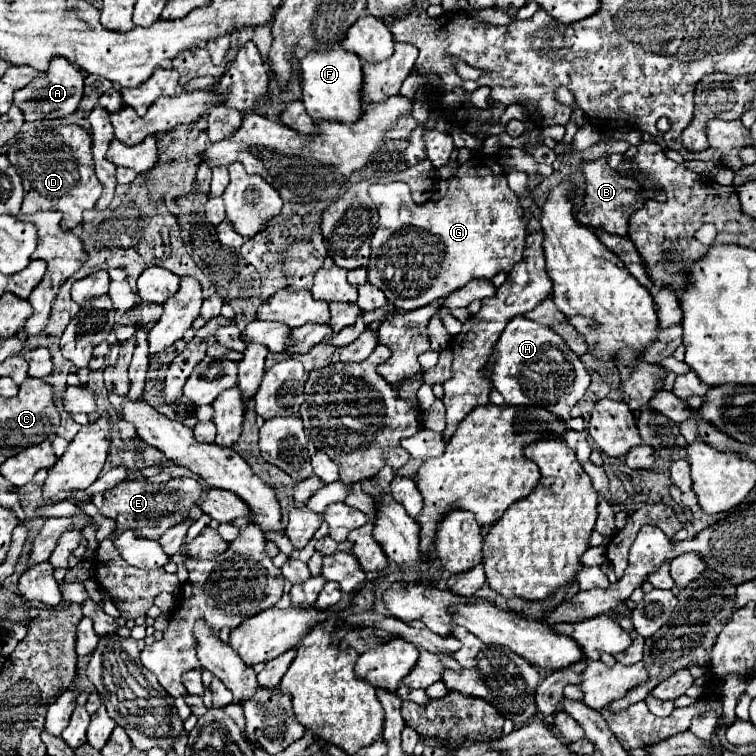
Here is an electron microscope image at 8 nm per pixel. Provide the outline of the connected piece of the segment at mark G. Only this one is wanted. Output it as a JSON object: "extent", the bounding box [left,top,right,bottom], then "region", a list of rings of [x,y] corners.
{"extent":[368,167,526,311],"region":[[[484,167],[474,175],[456,173],[450,179],[448,193],[442,199],[428,201],[424,205],[416,205],[412,201],[410,189],[402,181],[370,185],[370,197],[380,213],[380,221],[372,237],[374,241],[368,261],[368,281],[378,285],[386,293],[386,299],[402,311],[414,311],[430,305],[436,299],[444,299],[472,279],[492,279],[500,271],[508,273],[522,259],[526,245],[522,207],[518,205],[518,197],[514,197],[502,173],[494,173]]]}

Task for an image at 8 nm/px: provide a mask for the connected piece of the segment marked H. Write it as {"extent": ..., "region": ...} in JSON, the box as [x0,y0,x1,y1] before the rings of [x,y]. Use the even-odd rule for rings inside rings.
{"extent":[484,317,590,419],"region":[[[514,317],[500,335],[494,351],[484,367],[484,375],[492,387],[500,391],[506,405],[546,405],[558,403],[558,417],[570,419],[570,409],[580,401],[590,385],[590,373],[584,369],[580,357],[558,337],[550,327]]]}

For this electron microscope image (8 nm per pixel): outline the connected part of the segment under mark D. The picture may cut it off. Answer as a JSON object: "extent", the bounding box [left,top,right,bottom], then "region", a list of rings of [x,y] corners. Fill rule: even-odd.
{"extent":[8,125,102,229],"region":[[[58,125],[42,133],[24,133],[8,151],[8,161],[16,167],[24,185],[22,213],[40,209],[62,211],[62,229],[74,229],[82,223],[82,213],[92,209],[102,193],[94,173],[92,137],[80,125]]]}

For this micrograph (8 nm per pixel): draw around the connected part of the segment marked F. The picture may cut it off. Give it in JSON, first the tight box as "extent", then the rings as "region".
{"extent":[300,49,364,125],"region":[[[346,49],[308,53],[300,61],[300,69],[302,69],[302,85],[304,85],[302,101],[310,117],[314,117],[316,121],[326,119],[326,121],[338,121],[344,125],[354,125],[364,115],[364,107],[362,107],[364,73],[362,73],[362,63],[358,55]]]}

